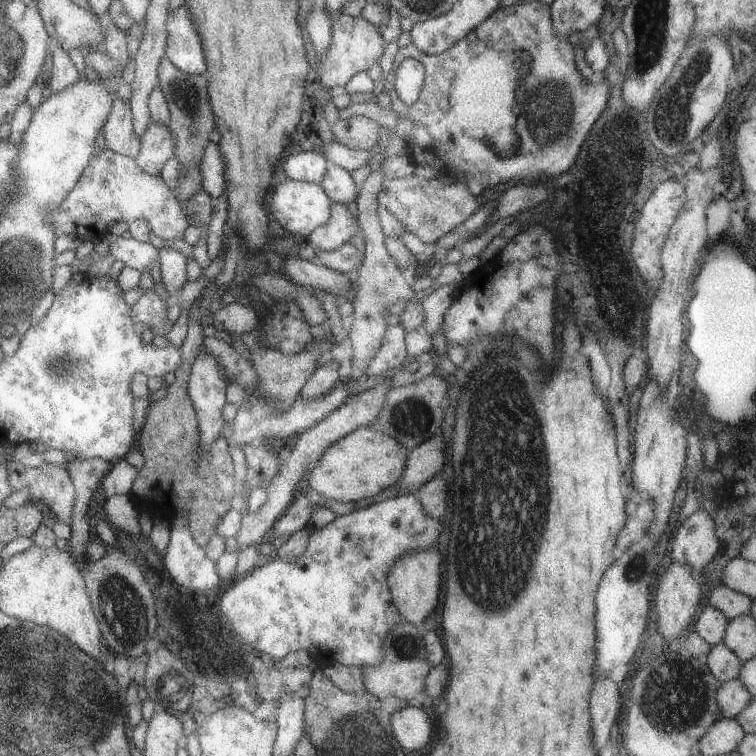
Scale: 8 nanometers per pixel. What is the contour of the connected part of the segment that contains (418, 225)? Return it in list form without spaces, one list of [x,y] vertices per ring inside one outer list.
[[[413,174],[407,178],[385,178],[377,192],[377,204],[383,206],[405,230],[417,236],[427,246],[433,246],[441,236],[455,230],[465,222],[481,204],[475,196],[467,192],[467,184],[453,180],[449,176],[437,180],[421,180]]]

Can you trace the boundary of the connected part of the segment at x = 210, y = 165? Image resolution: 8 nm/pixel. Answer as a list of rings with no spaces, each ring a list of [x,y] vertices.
[[[215,138],[207,142],[201,162],[199,162],[199,178],[201,178],[201,192],[209,194],[211,200],[217,200],[223,194],[223,162],[215,144]]]

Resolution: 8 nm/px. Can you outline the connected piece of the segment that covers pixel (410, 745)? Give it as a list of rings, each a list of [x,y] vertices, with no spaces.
[[[405,706],[391,712],[389,726],[393,732],[393,744],[399,744],[401,750],[421,750],[431,738],[431,724],[421,708]]]

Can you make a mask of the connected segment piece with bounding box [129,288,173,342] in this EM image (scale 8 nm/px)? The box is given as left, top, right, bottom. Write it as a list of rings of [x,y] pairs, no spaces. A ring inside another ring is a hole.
[[[137,288],[137,290],[141,292],[141,298],[129,308],[129,318],[133,324],[143,322],[151,326],[149,336],[155,342],[161,342],[163,336],[173,328],[165,318],[165,312],[171,302],[163,302],[153,290],[143,290],[143,288]]]

